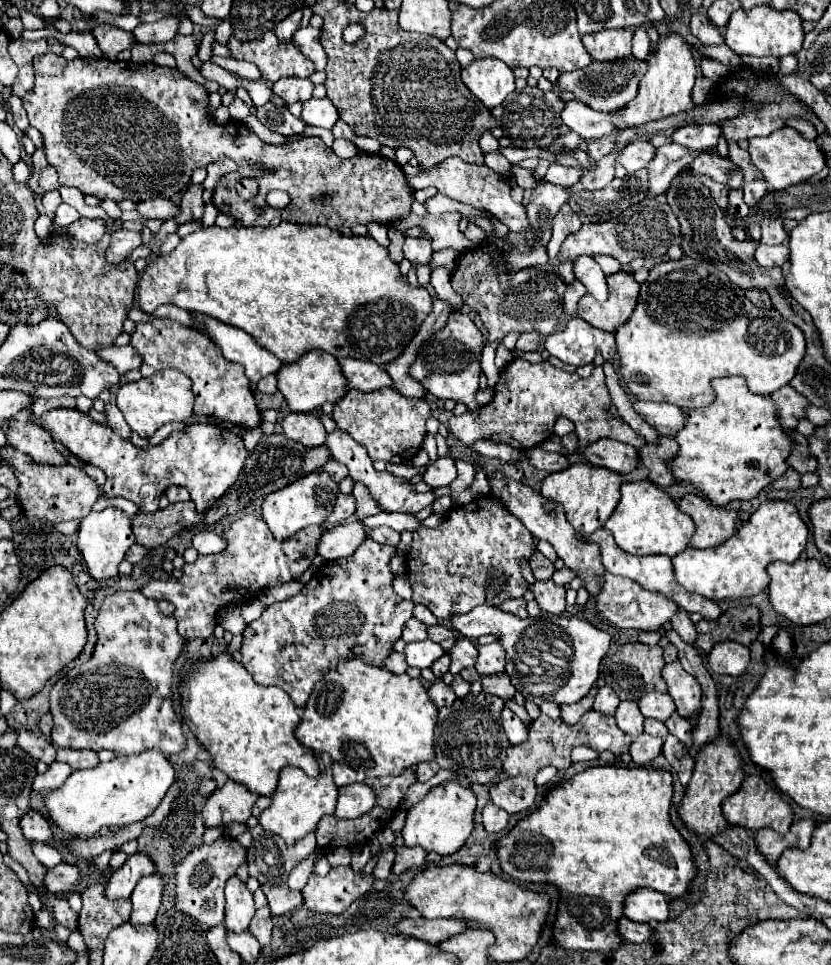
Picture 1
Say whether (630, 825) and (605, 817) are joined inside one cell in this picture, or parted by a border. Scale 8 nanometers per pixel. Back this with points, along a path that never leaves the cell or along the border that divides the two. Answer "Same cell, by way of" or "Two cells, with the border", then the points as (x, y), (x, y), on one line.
Same cell, by way of (618, 818)

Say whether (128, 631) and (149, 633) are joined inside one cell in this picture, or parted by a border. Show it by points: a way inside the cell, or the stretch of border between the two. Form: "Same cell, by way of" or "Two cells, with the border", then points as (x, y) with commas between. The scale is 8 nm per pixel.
Same cell, by way of (138, 635)

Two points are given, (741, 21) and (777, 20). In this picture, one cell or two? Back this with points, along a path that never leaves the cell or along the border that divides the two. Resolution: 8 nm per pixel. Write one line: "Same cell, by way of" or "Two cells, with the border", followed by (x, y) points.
Same cell, by way of (767, 31)

